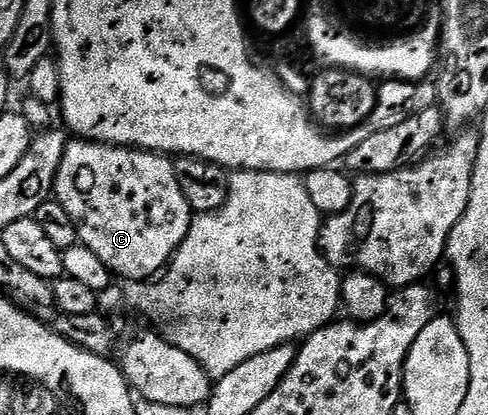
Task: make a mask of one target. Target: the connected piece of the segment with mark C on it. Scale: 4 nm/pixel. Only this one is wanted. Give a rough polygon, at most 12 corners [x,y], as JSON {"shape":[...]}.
{"shape":[[69,139],[54,198],[128,282],[194,219],[159,152]]}

